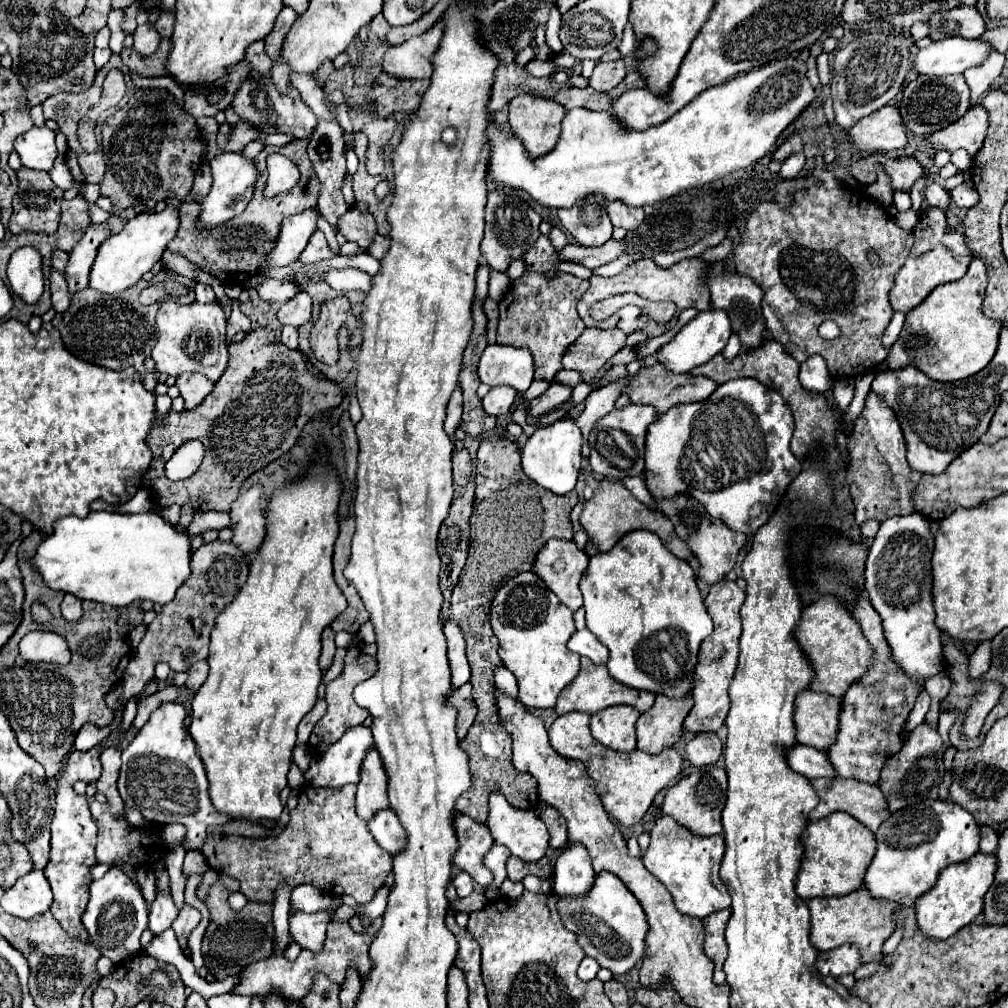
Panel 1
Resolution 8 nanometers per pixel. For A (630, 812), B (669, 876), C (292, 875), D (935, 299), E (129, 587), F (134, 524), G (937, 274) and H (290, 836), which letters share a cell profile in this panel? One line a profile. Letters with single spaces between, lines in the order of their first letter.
A
B
C H
D
E F
G

